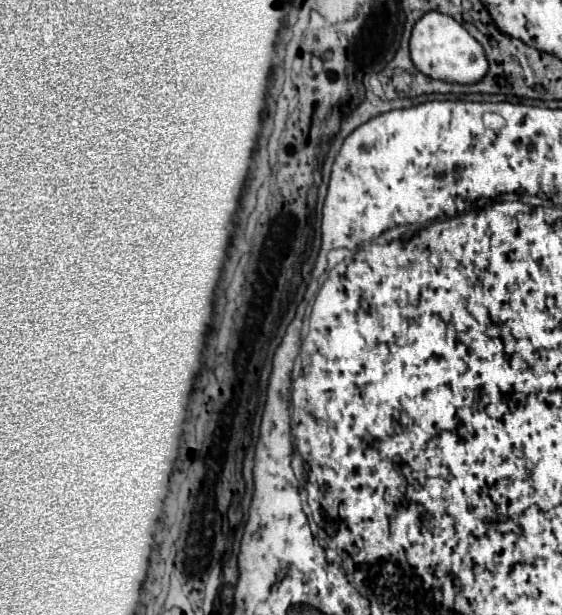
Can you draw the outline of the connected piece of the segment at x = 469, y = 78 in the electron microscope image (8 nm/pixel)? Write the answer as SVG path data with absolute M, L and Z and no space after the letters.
M438 11L426 13L414 25L410 53L420 73L448 83L478 83L488 71L488 59L484 55L482 45L458 21Z

